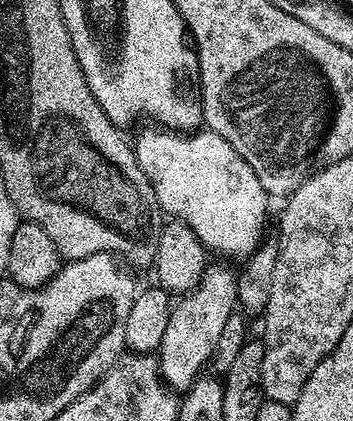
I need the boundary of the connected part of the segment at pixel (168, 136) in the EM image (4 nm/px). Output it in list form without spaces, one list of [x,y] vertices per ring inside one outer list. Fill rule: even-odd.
[[[168,128],[145,130],[135,138],[137,159],[155,188],[162,211],[170,219],[187,224],[210,255],[226,254],[245,260],[266,237],[265,217],[270,195],[255,176],[251,164],[211,129],[174,132]]]

